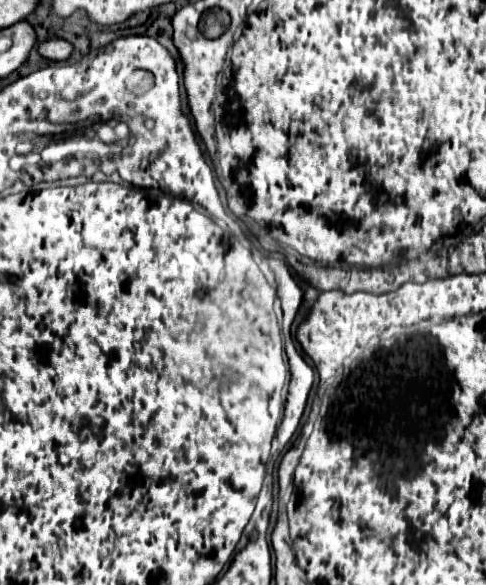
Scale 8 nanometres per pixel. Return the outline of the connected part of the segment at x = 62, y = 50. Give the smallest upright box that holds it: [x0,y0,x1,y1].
[38,38,74,60]

